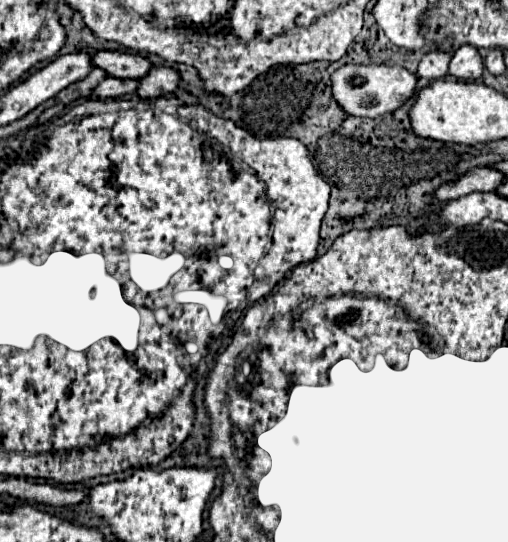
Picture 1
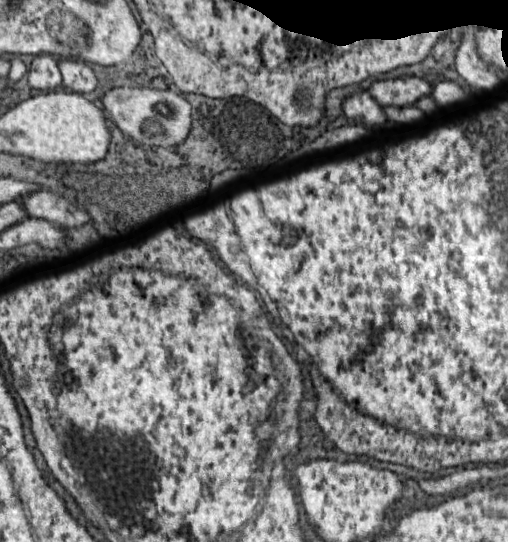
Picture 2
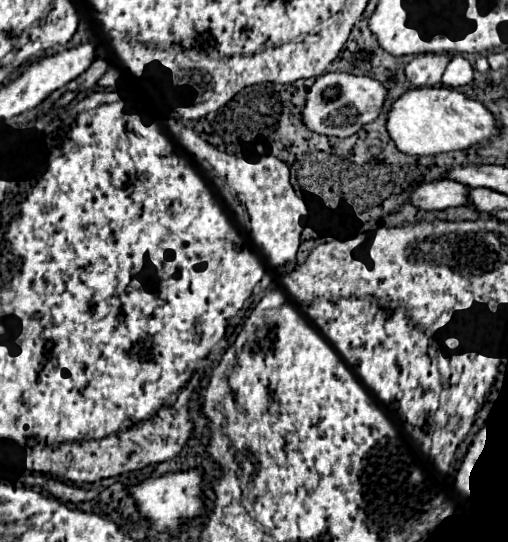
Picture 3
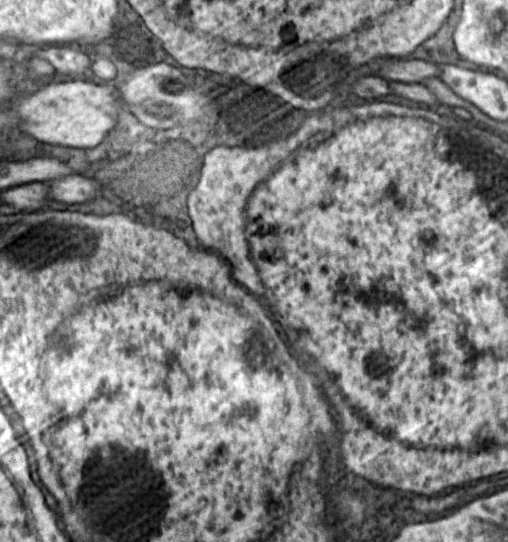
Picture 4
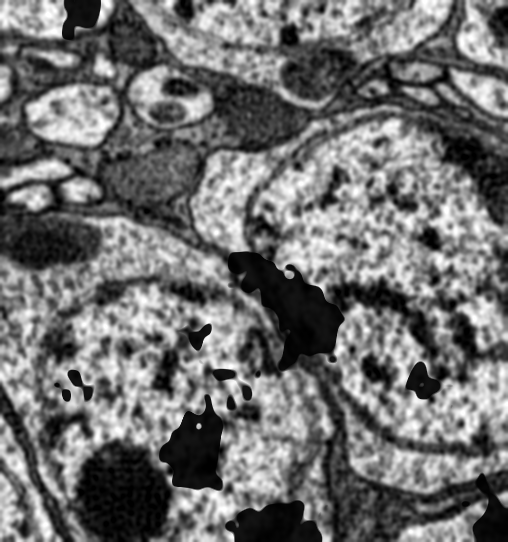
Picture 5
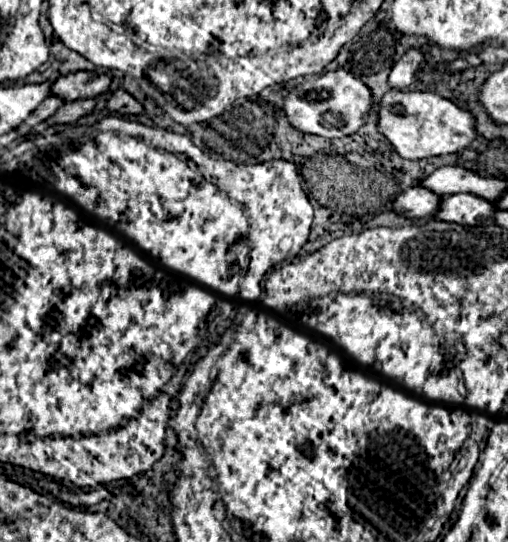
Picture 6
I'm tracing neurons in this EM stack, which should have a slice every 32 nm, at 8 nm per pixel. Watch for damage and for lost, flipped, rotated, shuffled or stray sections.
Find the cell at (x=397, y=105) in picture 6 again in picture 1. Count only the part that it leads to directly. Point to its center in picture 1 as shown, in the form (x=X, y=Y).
(x=447, y=112)

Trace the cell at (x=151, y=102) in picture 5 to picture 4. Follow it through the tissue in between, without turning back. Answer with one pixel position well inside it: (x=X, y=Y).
(x=158, y=96)

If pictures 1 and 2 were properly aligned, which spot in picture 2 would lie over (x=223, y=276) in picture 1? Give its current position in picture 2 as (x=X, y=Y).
(x=277, y=258)

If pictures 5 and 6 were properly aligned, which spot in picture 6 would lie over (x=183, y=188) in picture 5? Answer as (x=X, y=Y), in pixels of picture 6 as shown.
(x=320, y=197)

